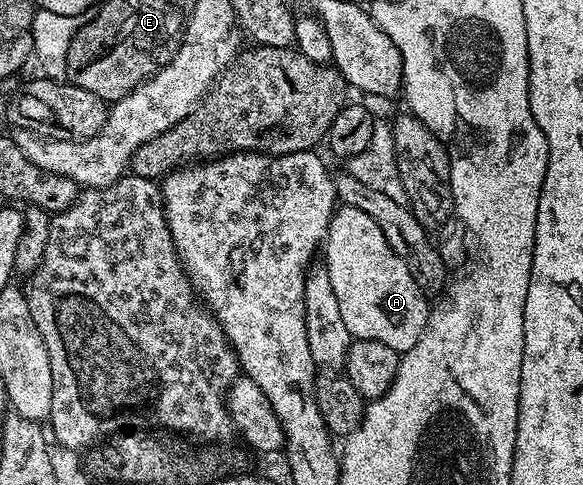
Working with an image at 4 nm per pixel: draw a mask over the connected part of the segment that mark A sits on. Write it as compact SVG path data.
M338 205L323 243L323 254L324 250L323 265L327 276L331 276L331 289L335 292L335 300L339 300L339 313L343 315L343 324L347 324L350 336L375 340L398 352L410 350L429 323L431 302L419 284L415 284L415 276L411 276L407 264L395 256L391 244L387 244L387 236L379 232L379 224L359 208Z

